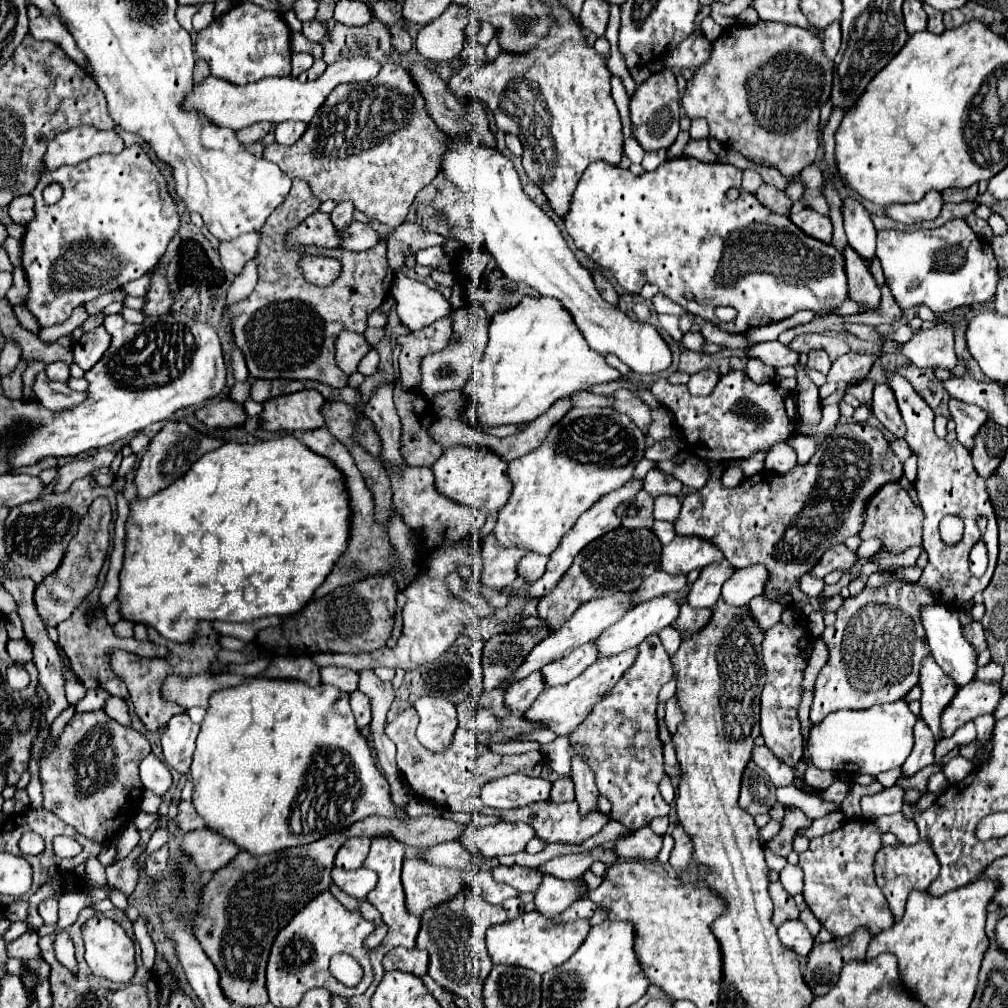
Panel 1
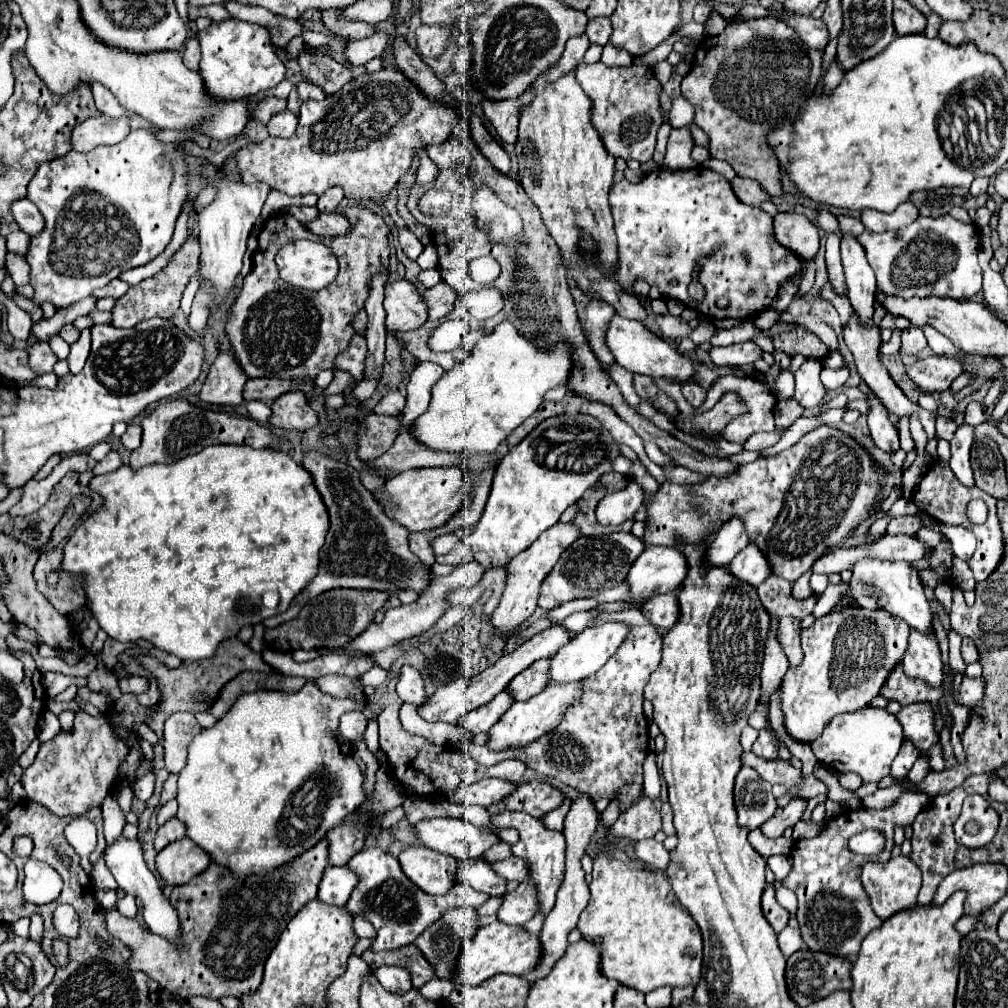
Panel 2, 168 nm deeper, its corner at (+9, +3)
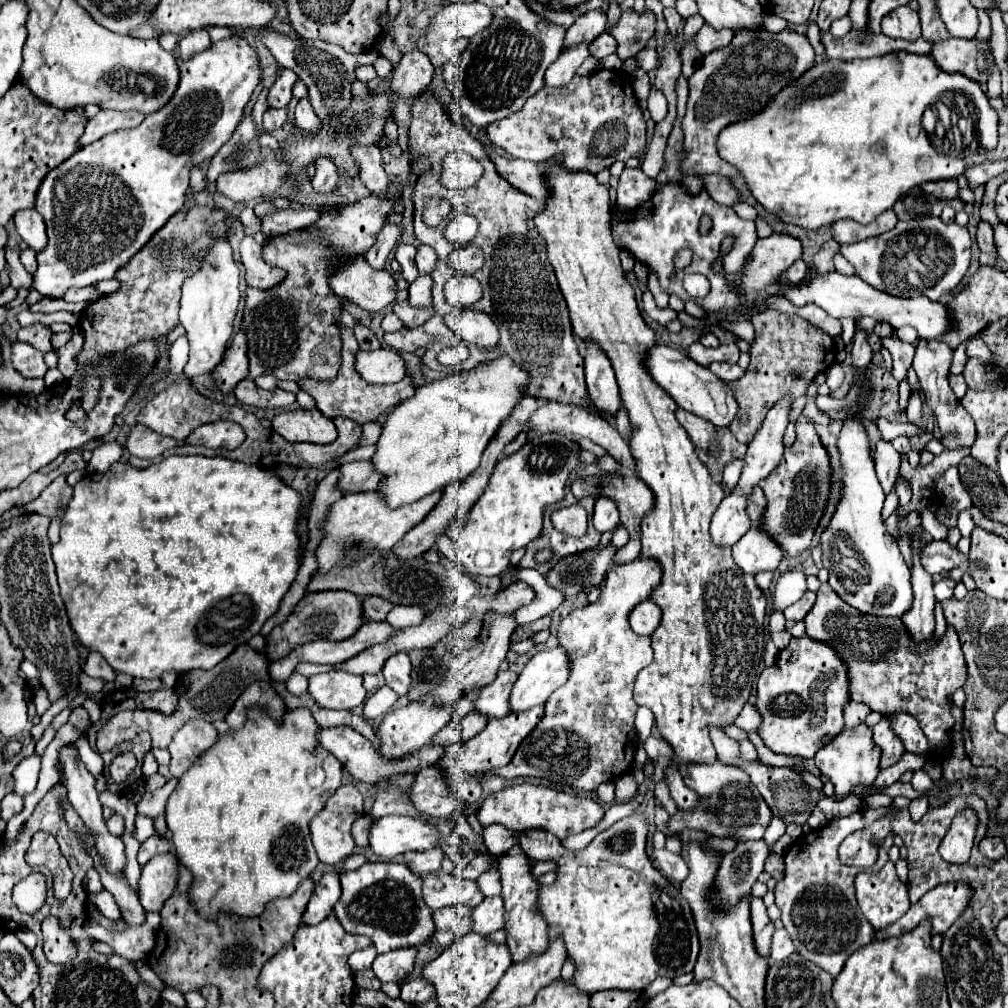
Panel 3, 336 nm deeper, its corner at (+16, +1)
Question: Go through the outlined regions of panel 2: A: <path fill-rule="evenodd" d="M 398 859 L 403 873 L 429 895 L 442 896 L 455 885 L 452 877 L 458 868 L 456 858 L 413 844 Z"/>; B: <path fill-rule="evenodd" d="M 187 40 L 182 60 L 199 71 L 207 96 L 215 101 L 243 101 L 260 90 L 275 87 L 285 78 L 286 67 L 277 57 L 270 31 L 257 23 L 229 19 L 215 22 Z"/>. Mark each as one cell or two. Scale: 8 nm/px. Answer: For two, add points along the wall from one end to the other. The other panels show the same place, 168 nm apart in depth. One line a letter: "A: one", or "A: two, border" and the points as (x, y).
A: one
B: two, border (197, 37), (200, 52), (198, 70)

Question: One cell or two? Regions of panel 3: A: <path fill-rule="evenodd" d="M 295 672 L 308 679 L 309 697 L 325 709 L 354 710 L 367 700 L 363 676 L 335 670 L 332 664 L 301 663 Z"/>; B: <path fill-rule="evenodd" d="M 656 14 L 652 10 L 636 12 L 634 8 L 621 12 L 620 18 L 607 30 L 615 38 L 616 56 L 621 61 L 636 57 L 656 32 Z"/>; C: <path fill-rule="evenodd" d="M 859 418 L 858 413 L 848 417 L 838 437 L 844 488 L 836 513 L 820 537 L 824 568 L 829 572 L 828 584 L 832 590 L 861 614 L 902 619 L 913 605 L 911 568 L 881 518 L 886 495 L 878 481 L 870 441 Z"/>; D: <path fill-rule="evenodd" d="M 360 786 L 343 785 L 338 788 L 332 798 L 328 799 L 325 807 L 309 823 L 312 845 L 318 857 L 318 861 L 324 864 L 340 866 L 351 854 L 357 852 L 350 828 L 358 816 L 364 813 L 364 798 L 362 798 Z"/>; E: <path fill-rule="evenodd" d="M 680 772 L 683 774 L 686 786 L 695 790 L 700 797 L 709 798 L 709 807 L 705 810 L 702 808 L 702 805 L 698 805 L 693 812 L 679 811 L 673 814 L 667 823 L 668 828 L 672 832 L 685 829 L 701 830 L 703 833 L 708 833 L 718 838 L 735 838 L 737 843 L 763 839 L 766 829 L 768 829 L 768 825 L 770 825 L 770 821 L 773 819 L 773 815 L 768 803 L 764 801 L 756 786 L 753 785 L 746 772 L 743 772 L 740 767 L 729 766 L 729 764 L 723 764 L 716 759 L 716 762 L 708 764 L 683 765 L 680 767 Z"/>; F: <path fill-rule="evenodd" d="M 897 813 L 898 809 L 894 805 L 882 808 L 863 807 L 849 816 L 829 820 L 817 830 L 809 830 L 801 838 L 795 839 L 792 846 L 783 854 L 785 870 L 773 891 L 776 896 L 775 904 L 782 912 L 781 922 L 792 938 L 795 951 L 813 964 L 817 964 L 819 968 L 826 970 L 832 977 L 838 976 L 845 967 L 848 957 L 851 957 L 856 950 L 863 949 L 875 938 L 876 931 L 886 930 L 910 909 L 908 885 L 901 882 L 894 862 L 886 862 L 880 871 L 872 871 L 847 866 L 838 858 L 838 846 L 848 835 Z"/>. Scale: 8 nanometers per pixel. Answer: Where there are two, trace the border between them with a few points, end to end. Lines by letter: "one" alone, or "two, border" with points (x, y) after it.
A: two, border (334, 669), (319, 672), (306, 678)
B: one
C: one
D: one
E: one
F: two, border (861, 869), (854, 877), (856, 902), (865, 919), (877, 930)

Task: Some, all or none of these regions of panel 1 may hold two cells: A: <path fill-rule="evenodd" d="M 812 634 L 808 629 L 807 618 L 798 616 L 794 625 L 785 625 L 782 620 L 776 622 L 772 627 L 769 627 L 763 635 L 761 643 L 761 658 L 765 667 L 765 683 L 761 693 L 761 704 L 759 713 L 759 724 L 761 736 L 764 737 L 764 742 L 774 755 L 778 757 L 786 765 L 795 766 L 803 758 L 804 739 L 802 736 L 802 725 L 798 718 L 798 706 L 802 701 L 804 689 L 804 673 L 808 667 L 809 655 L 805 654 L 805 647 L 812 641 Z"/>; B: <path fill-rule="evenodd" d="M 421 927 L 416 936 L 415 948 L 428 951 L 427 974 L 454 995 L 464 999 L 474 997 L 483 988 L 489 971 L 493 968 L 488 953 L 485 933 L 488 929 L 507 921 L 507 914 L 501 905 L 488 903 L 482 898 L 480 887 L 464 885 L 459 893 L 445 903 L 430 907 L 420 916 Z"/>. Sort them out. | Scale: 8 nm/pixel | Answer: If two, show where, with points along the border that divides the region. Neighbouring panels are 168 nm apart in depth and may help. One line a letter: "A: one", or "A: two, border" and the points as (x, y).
A: one
B: one

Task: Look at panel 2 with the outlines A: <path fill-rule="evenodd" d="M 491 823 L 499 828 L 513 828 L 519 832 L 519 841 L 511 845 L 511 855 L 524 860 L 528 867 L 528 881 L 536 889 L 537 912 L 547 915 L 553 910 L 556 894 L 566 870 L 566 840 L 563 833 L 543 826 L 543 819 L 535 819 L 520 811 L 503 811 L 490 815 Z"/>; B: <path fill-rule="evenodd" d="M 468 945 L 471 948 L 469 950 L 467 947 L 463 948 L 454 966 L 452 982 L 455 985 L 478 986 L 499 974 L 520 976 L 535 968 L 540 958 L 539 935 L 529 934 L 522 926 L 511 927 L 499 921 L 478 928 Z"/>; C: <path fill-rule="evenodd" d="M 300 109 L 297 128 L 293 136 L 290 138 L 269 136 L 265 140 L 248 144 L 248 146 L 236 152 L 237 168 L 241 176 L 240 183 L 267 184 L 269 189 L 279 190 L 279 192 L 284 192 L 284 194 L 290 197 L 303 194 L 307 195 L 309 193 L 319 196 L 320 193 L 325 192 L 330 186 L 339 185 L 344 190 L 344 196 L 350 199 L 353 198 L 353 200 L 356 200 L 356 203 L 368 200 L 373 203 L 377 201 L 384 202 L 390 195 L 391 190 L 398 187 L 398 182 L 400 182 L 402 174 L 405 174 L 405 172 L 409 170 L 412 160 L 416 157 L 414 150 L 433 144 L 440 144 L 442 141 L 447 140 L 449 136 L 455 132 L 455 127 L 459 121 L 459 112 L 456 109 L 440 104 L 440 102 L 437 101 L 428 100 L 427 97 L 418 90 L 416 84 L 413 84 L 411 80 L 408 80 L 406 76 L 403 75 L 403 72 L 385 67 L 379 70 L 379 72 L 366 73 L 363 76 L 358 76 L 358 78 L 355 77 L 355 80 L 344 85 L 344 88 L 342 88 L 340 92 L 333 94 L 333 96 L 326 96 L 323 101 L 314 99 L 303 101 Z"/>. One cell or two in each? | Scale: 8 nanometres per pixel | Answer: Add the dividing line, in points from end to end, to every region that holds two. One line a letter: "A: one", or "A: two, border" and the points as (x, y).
A: one
B: one
C: one

